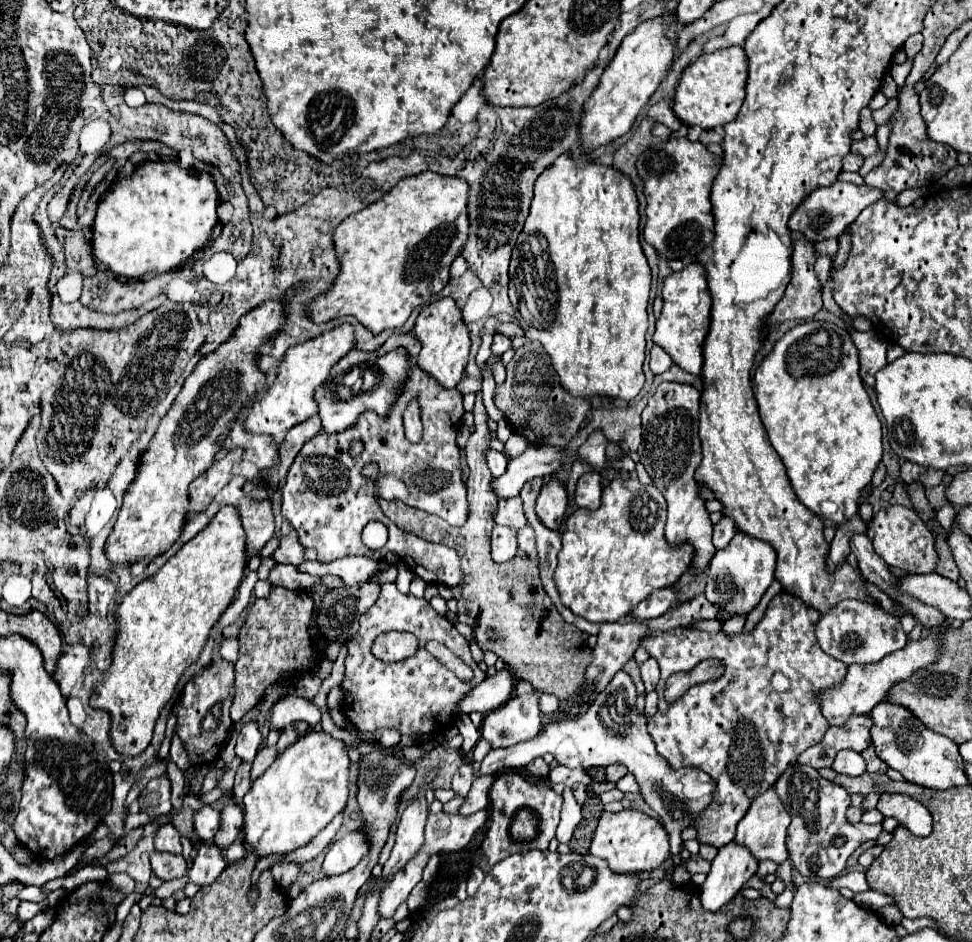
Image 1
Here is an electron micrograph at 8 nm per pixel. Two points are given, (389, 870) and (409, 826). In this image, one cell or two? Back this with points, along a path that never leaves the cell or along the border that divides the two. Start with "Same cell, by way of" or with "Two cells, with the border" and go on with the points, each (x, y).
Same cell, by way of (396, 856)

